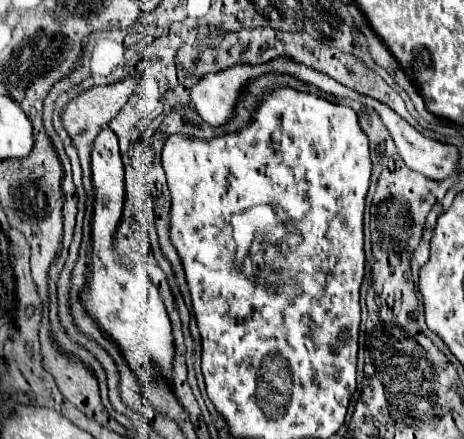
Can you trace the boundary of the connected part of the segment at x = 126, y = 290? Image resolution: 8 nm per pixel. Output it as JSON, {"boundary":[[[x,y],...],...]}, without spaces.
{"boundary":[[[105,128],[91,150],[91,174],[95,186],[95,206],[91,224],[91,274],[85,290],[81,292],[81,304],[85,312],[99,324],[103,334],[119,348],[129,370],[137,372],[137,366],[145,366],[145,378],[149,384],[163,384],[173,388],[173,362],[175,344],[171,332],[171,320],[159,290],[151,282],[145,270],[129,270],[121,266],[119,258],[111,252],[113,232],[119,226],[123,200],[125,200],[125,172],[119,152],[119,142],[113,130]]]}

